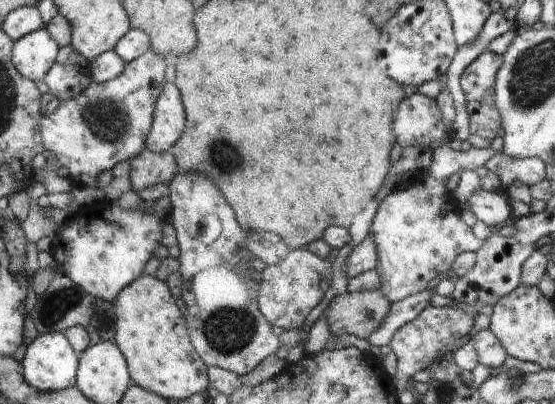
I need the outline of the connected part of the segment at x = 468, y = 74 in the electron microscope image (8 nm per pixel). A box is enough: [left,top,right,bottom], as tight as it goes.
[460,49,502,140]

